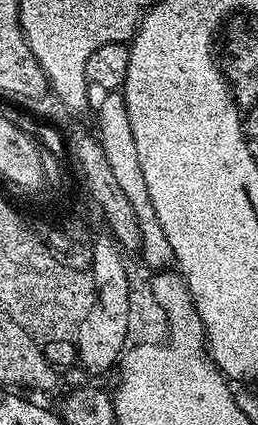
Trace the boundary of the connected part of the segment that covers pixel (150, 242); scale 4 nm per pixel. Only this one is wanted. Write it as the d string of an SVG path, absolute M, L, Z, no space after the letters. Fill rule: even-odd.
M110 90L101 95L101 104L97 107L97 127L101 148L107 157L107 165L111 165L111 174L115 176L115 182L119 189L132 200L136 207L137 215L141 218L141 230L145 233L145 255L150 263L169 263L171 245L167 241L167 236L163 234L163 229L159 229L159 217L155 217L155 205L147 195L147 184L143 181L143 173L139 169L139 152L135 149L135 136L131 133L131 121L125 112L125 97L120 90Z

